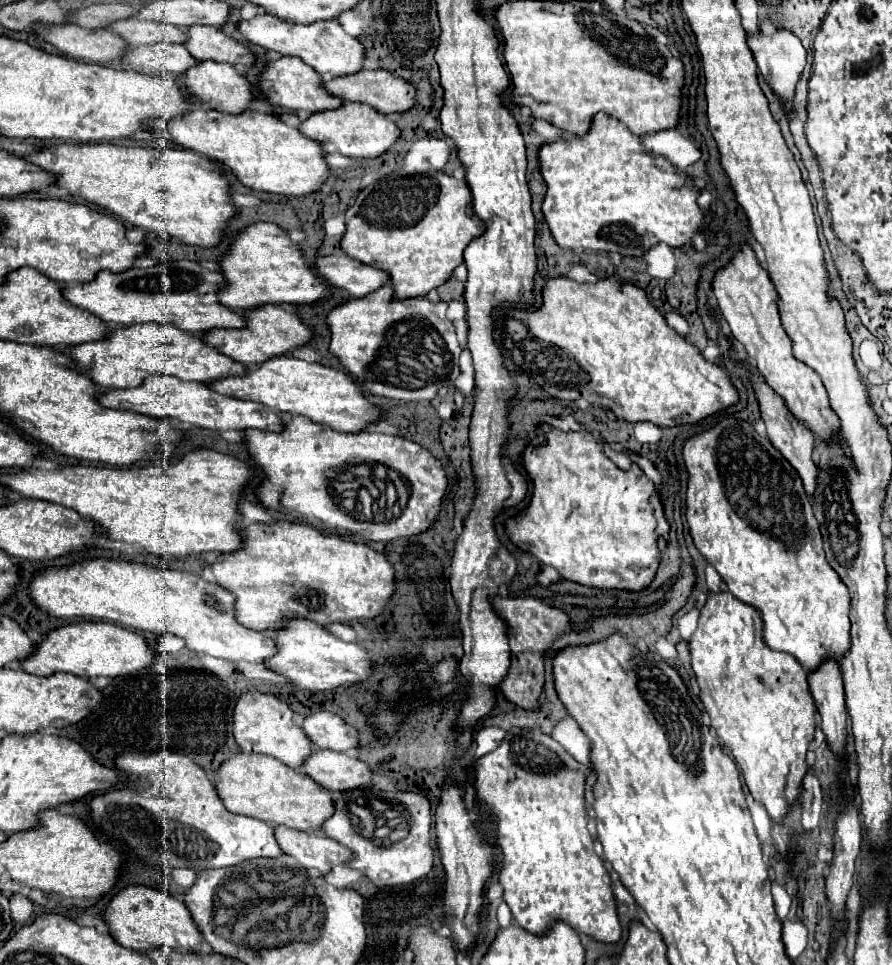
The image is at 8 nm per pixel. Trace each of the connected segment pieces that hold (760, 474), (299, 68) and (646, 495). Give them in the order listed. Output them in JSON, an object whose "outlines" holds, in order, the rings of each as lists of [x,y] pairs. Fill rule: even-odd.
{"outlines":[[[[741,422],[737,424],[735,428],[721,428],[721,426],[715,426],[699,436],[693,436],[691,440],[685,442],[685,448],[683,448],[683,458],[685,458],[685,464],[687,464],[687,472],[689,472],[689,488],[687,488],[687,522],[689,522],[689,532],[691,532],[691,538],[697,546],[697,550],[705,556],[705,560],[719,572],[719,576],[723,578],[723,582],[727,584],[729,592],[753,606],[755,610],[759,610],[761,618],[763,618],[763,640],[765,644],[771,648],[771,650],[779,650],[779,652],[787,652],[791,656],[795,656],[799,660],[799,664],[803,668],[807,668],[809,672],[817,670],[827,658],[835,658],[837,662],[845,656],[845,652],[849,652],[851,648],[851,624],[849,624],[849,592],[847,588],[841,584],[839,576],[833,572],[833,568],[829,566],[827,558],[825,558],[825,552],[823,552],[823,540],[821,540],[821,532],[819,532],[819,522],[817,518],[813,516],[813,508],[811,508],[811,502],[809,498],[805,496],[805,490],[801,488],[801,478],[797,476],[797,472],[793,472],[793,466],[773,448],[773,444],[759,436],[755,432],[755,428],[747,422]]],[[[283,56],[275,62],[269,62],[267,70],[261,76],[261,92],[267,96],[267,100],[275,106],[283,106],[295,112],[305,112],[307,114],[315,114],[321,110],[335,110],[339,106],[343,106],[343,100],[337,96],[331,96],[325,88],[323,88],[323,80],[321,76],[317,76],[317,72],[307,66],[301,58],[291,58],[291,56]]],[[[551,428],[547,432],[547,442],[543,446],[529,446],[523,454],[523,466],[527,468],[531,480],[533,480],[533,498],[531,498],[531,504],[529,508],[525,510],[523,516],[517,516],[515,520],[509,520],[507,522],[507,534],[511,536],[511,542],[515,546],[519,546],[521,550],[527,550],[531,552],[537,560],[541,560],[545,566],[553,566],[559,570],[559,574],[565,578],[565,580],[571,580],[571,582],[577,582],[577,584],[583,584],[583,586],[589,586],[589,588],[599,588],[599,590],[629,590],[629,592],[639,592],[643,588],[647,588],[653,578],[655,578],[655,572],[659,568],[659,562],[661,562],[661,552],[659,552],[659,546],[657,546],[657,520],[655,520],[655,514],[653,514],[653,506],[649,504],[649,498],[655,494],[655,488],[653,488],[653,482],[643,474],[643,470],[637,466],[631,459],[622,452],[616,452],[611,449],[608,443],[597,442],[587,430],[581,430],[581,432],[561,432],[557,428]]]]}

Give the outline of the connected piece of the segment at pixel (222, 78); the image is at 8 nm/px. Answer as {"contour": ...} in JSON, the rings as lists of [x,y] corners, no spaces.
{"contour":[[[201,62],[197,68],[191,68],[189,72],[185,72],[183,78],[185,78],[185,88],[191,96],[199,98],[201,102],[207,102],[213,110],[219,110],[219,112],[241,114],[249,110],[249,104],[255,100],[251,82],[241,72],[237,72],[235,66],[225,62]]]}

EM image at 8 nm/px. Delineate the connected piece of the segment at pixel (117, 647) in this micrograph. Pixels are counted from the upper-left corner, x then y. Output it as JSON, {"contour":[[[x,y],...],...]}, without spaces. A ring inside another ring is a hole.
{"contour":[[[79,622],[61,626],[37,644],[35,656],[23,662],[23,670],[35,676],[53,676],[57,672],[69,672],[83,678],[95,676],[127,676],[149,668],[157,660],[155,650],[149,646],[143,634],[125,630],[111,622]]]}

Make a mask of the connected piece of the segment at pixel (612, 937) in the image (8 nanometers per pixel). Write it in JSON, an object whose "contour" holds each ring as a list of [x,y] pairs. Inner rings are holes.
{"contour":[[[523,730],[521,734],[507,734],[501,742],[501,748],[485,754],[475,764],[479,808],[481,814],[493,818],[495,824],[497,848],[503,856],[499,882],[505,888],[503,898],[511,908],[515,922],[523,930],[537,936],[547,934],[553,922],[565,922],[597,942],[617,944],[623,930],[617,918],[617,902],[609,872],[603,860],[595,854],[593,838],[587,830],[585,780],[585,764],[579,764],[575,758],[571,758],[569,752],[551,736],[531,730]]]}

